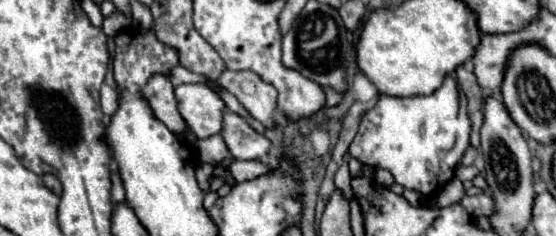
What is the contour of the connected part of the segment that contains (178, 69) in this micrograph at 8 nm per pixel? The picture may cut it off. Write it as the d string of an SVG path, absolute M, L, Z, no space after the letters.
M174 66L170 72L168 72L168 78L170 78L170 82L174 84L174 86L180 86L180 84L184 84L184 82L206 82L208 78L204 78L204 76L200 76L200 74L192 74L190 70L186 70L186 68L182 68L182 66Z

